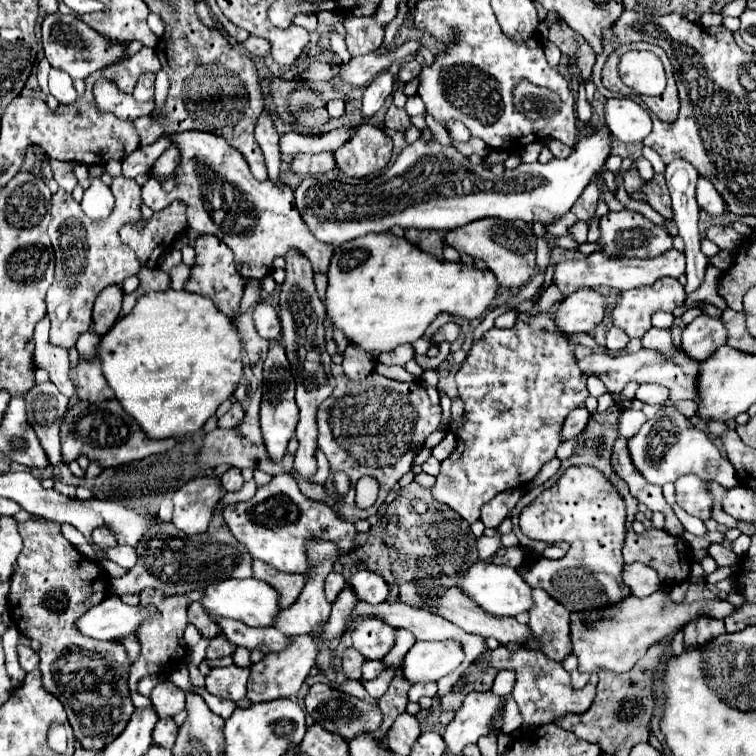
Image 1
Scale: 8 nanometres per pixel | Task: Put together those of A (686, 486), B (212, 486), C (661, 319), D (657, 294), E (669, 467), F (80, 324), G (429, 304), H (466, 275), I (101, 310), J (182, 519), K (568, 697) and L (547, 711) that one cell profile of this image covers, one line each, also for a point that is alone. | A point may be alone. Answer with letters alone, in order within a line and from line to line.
A
B J
C
D
E
F
G H
I
K L

